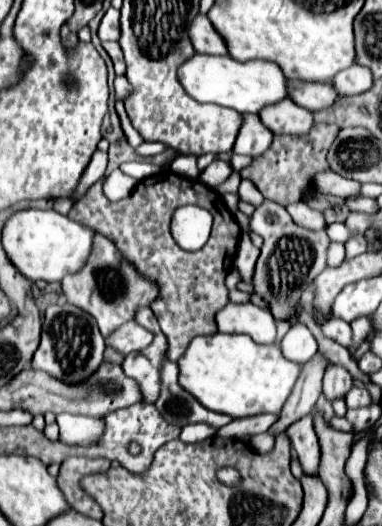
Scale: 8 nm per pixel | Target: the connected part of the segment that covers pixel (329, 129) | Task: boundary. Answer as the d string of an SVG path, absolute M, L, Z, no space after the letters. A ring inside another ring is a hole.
M315 123L311 133L303 137L279 137L273 135L269 149L263 155L253 157L251 165L241 169L243 179L251 179L251 183L263 193L265 199L275 201L279 205L291 205L303 201L303 193L313 187L313 179L317 173L327 171L327 151L339 133L337 125Z

